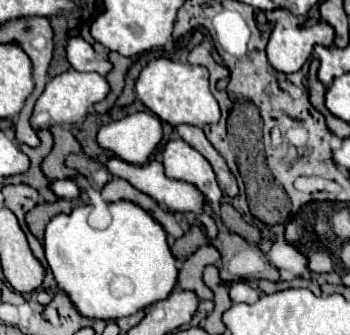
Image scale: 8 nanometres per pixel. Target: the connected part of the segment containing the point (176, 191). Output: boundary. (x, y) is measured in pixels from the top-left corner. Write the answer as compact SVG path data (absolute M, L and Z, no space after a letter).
M111 157L107 163L107 169L115 175L115 177L121 177L121 179L127 179L135 189L139 189L141 193L149 195L153 201L157 201L161 207L165 207L167 211L171 213L195 213L195 219L203 225L203 229L207 231L207 235L211 239L215 239L219 235L219 227L215 223L215 219L205 211L205 205L207 205L207 197L193 185L193 183L185 183L185 181L175 181L175 179L169 179L163 171L163 163L153 159L149 161L147 165L131 165L123 159L117 159L117 157Z

